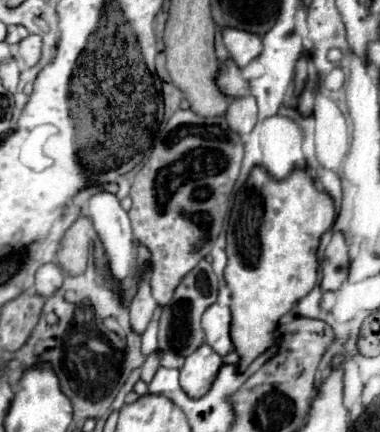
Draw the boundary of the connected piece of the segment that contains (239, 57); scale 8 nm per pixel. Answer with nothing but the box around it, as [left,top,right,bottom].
[221,28,261,68]

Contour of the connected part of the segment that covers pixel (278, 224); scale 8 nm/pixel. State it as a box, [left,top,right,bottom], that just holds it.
[225,166,335,370]

